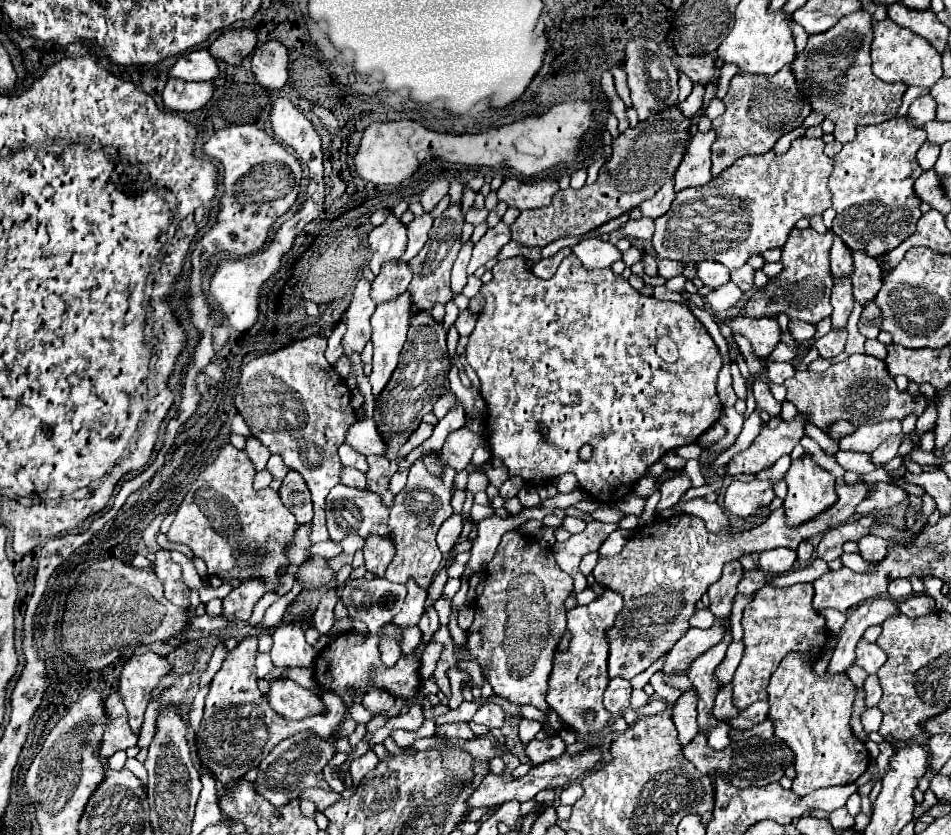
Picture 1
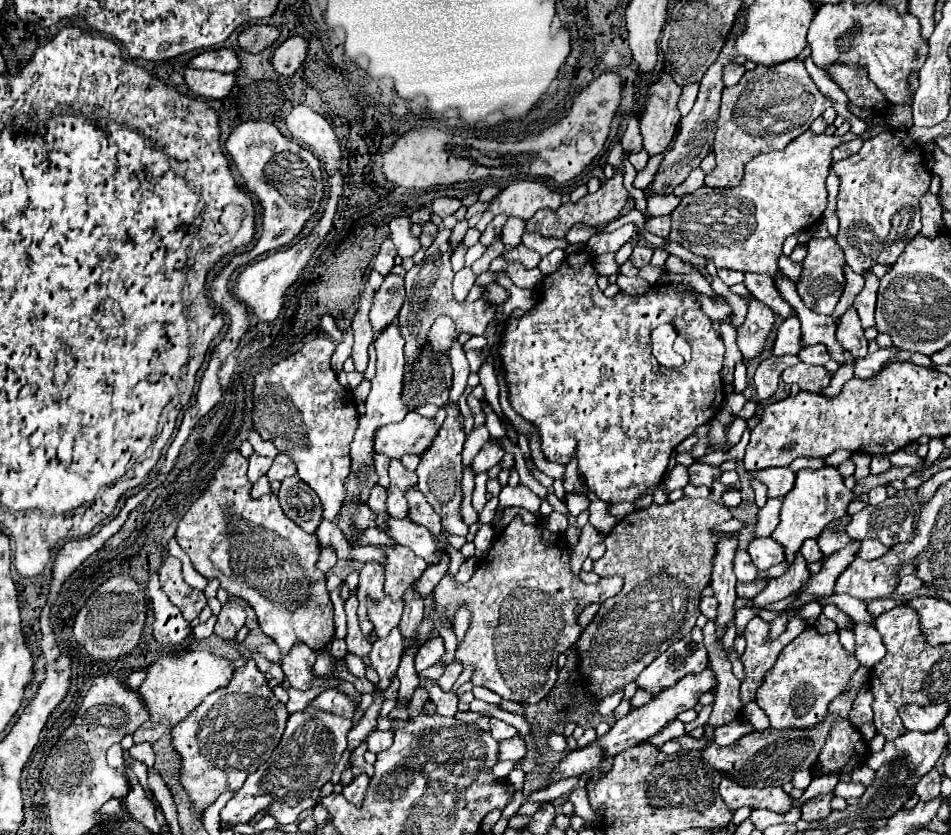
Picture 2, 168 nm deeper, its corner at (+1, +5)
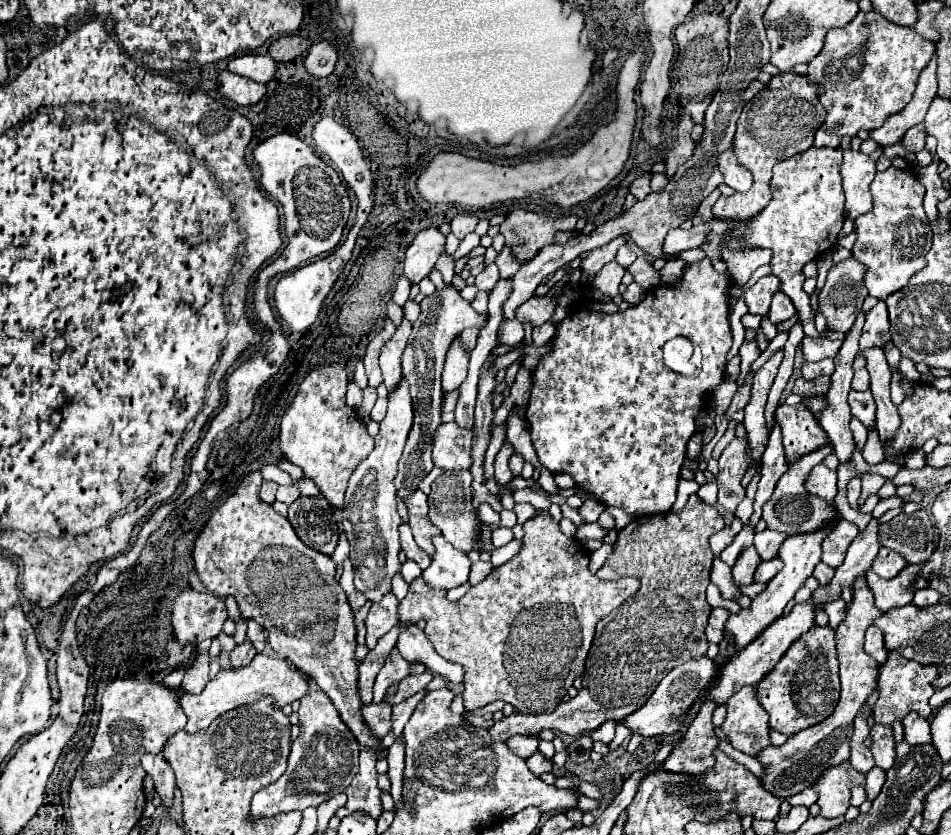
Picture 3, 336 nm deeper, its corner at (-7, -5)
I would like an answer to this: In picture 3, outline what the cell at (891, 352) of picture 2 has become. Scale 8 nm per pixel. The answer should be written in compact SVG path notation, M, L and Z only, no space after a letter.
M865 368L863 370L855 370L853 390L869 390L869 372Z

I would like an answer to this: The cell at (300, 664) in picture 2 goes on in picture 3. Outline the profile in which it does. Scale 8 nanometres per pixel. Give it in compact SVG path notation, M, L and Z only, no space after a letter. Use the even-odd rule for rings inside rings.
M315 682L309 684L309 694L301 698L297 714L301 734L291 746L289 766L275 784L269 784L253 796L251 818L277 816L281 812L305 810L309 806L315 808L331 796L343 792L359 772L359 744L339 718L339 712L333 708L329 696ZM313 744L319 744L319 754L313 754Z

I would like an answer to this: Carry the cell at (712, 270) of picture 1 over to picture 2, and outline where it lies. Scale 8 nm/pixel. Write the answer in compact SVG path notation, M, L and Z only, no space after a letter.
M721 268L719 272L719 278L727 284L727 286L733 286L733 284L739 284L739 282L743 282L743 274L741 272L737 272L737 270L729 270L729 268Z

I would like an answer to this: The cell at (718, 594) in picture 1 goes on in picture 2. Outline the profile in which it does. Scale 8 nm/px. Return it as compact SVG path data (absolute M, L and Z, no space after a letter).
M709 596L709 598L703 598L701 600L701 604L699 604L699 608L701 608L701 612L709 618L709 620L715 620L715 616L717 616L717 598L715 596Z

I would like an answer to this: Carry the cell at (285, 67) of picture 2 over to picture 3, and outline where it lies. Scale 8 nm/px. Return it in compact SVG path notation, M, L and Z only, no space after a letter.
M329 40L313 44L305 56L305 68L317 78L329 76L335 70L335 64L337 64L337 48Z

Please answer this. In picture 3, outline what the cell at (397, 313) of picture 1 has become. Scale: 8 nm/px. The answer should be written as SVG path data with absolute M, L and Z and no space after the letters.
M403 380L397 390L389 396L387 416L381 422L381 430L375 436L373 452L361 462L361 466L349 478L345 508L343 508L343 528L351 544L349 558L355 568L355 590L361 592L369 602L379 602L387 592L391 592L391 578L399 572L399 534L397 528L401 518L397 514L395 500L395 474L397 462L401 458L407 434L413 424L413 406L409 396L409 384Z

